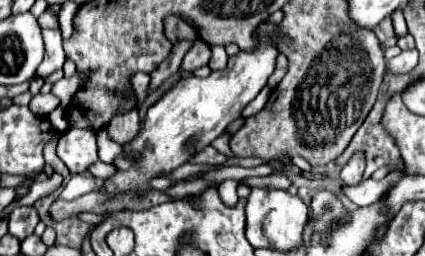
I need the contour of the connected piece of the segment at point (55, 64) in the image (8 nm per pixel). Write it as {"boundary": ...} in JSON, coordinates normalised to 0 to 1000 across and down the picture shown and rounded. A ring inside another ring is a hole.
{"boundary":[[[101,113],[101,160],[106,160],[106,230],[87,270],[92,301],[111,301],[111,293],[139,277],[153,246],[153,199],[144,184],[144,121]]]}

